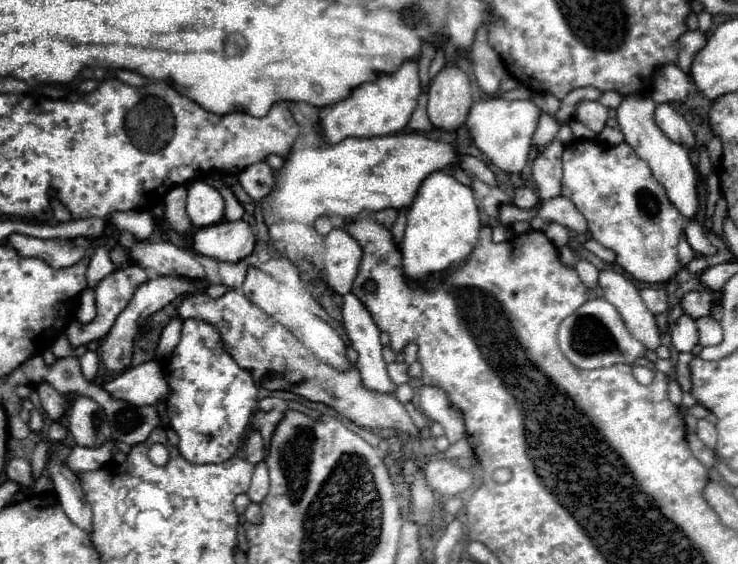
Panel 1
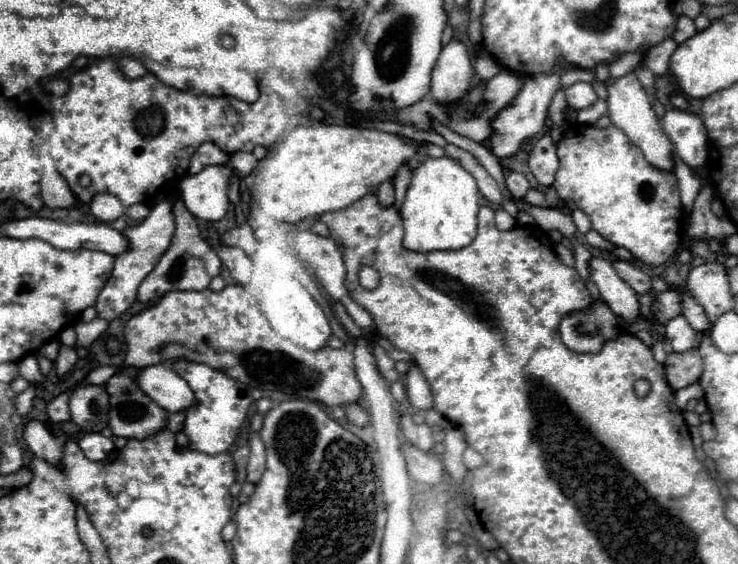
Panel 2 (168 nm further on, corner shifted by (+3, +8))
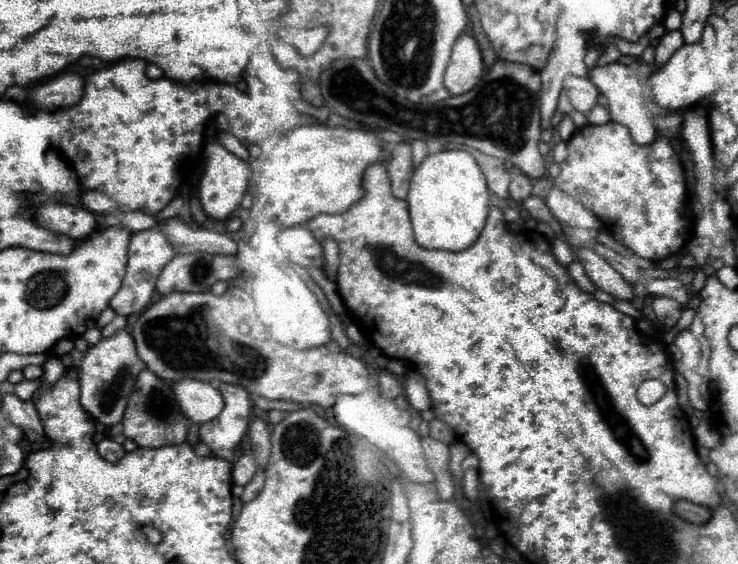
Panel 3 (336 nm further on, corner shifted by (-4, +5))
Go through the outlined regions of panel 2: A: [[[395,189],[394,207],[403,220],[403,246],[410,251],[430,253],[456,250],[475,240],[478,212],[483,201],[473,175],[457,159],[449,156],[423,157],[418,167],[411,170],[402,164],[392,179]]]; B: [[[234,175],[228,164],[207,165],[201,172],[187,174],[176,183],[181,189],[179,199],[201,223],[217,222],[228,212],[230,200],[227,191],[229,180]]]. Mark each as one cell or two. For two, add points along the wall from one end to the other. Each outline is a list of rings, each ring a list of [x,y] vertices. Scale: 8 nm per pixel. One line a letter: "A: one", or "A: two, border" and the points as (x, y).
A: two, border (413, 170), (400, 204), (400, 209)
B: one

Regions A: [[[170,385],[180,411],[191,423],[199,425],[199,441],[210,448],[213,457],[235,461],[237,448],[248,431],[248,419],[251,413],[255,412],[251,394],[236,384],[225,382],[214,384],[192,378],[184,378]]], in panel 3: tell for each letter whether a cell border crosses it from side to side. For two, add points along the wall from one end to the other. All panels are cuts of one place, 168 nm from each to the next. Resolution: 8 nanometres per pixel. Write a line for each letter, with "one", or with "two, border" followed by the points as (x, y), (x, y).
A: two, border (216, 384), (215, 386), (223, 400), (223, 407), (216, 417), (199, 425)

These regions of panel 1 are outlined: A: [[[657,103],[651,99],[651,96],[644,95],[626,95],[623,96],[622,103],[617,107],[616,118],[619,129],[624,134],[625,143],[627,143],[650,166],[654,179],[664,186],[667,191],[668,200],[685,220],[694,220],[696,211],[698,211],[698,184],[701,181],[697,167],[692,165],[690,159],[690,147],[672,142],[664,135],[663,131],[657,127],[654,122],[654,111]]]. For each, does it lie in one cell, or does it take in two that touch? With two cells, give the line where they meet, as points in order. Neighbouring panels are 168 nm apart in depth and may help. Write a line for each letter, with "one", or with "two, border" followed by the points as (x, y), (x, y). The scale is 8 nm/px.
A: one

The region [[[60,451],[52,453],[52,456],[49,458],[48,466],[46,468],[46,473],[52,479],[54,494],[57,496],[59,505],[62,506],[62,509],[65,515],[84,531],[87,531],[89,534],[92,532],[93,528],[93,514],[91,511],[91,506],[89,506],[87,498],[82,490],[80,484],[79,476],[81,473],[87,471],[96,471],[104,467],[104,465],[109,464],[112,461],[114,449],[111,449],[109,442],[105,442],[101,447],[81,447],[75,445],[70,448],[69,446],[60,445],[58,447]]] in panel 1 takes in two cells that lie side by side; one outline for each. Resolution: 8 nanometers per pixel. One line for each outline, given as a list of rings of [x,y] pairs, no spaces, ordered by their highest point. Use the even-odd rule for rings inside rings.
[[[109,442],[101,447],[81,447],[75,445],[65,459],[65,464],[72,473],[80,476],[87,471],[96,471],[112,461],[114,449]]]
[[[60,445],[60,451],[52,453],[46,473],[52,479],[54,494],[65,515],[89,534],[93,528],[93,514],[82,490],[80,479],[66,467],[65,459],[70,453],[69,446]]]

